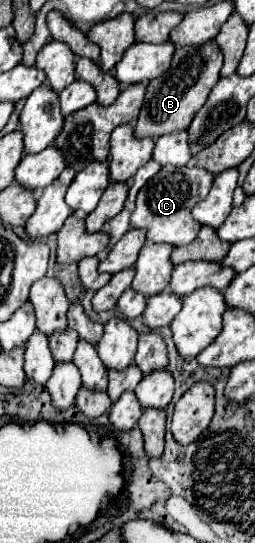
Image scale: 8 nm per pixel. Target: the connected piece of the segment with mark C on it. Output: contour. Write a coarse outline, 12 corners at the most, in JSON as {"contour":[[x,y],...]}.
{"contour":[[164,166],[136,196],[148,242],[190,244],[214,174]]}

